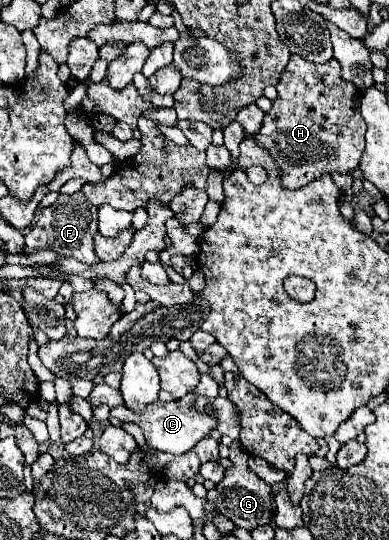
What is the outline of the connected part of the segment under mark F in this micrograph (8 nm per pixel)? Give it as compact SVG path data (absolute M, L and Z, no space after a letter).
M83 193L61 195L57 199L57 209L43 209L41 223L33 225L25 235L25 251L23 255L31 255L41 249L51 249L59 257L75 257L83 263L97 263L99 259L93 253L93 235L97 233L97 207L91 205Z

